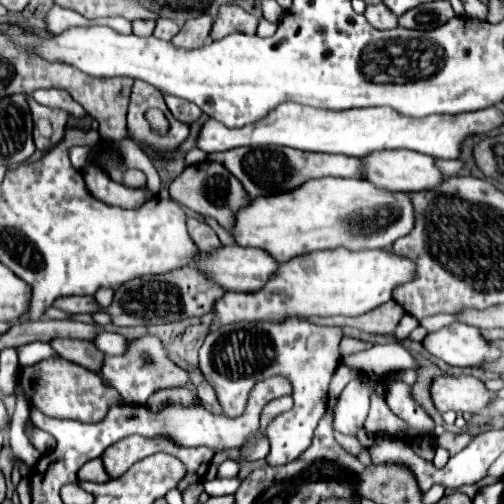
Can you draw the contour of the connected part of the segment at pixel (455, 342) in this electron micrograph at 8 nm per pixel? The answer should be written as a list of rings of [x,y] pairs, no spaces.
[[[453,322],[437,332],[427,334],[421,344],[431,356],[461,368],[477,366],[479,362],[495,360],[499,356],[499,350],[491,346],[477,328],[461,322]]]

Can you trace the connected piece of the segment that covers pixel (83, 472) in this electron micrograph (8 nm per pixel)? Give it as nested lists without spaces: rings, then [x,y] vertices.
[[[95,458],[95,460],[87,462],[87,464],[79,470],[79,480],[89,480],[89,482],[107,482],[107,480],[111,480],[111,478],[109,478],[109,474],[105,472],[103,460],[101,460],[101,458]]]

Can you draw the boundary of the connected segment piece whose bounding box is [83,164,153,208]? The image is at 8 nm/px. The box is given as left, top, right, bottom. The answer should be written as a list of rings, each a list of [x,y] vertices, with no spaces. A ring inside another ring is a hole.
[[[89,164],[87,168],[83,168],[83,176],[85,176],[85,184],[87,184],[89,192],[97,200],[101,200],[109,206],[139,208],[153,196],[147,188],[127,188],[127,186],[111,180],[107,176],[107,172],[95,164]]]

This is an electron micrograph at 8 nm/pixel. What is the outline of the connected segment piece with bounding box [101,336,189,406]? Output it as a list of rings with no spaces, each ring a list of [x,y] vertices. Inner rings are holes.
[[[155,336],[133,340],[129,344],[127,354],[123,356],[107,356],[101,368],[101,376],[111,388],[115,388],[123,396],[127,404],[137,404],[137,406],[143,406],[147,398],[159,388],[189,384],[189,374],[169,360],[167,352],[163,350],[163,344]]]

